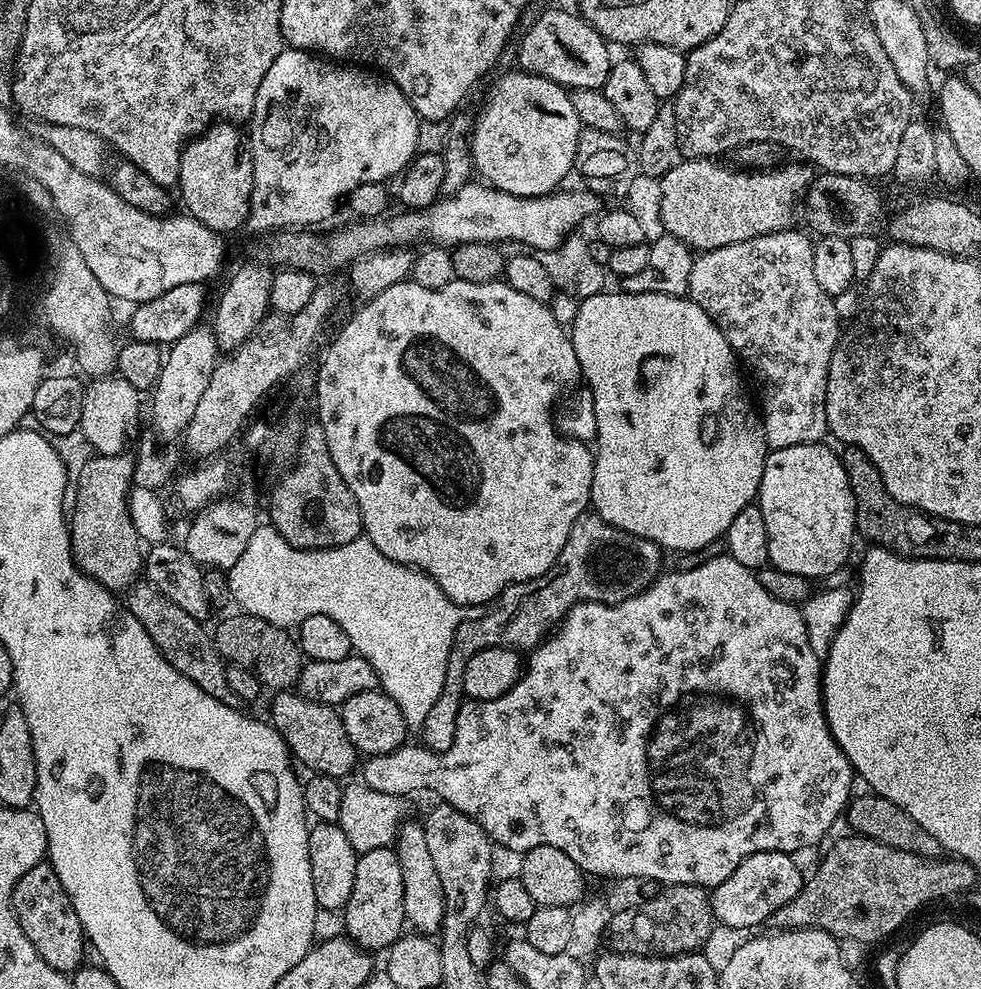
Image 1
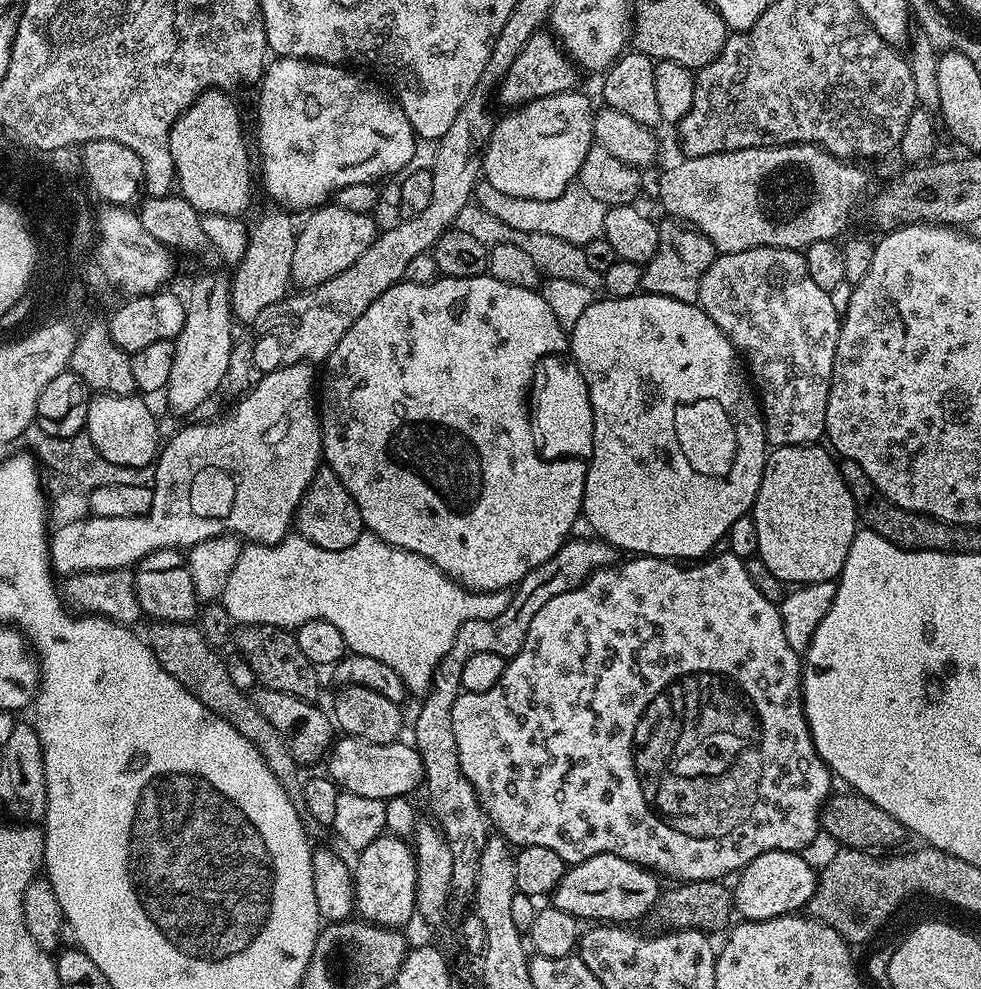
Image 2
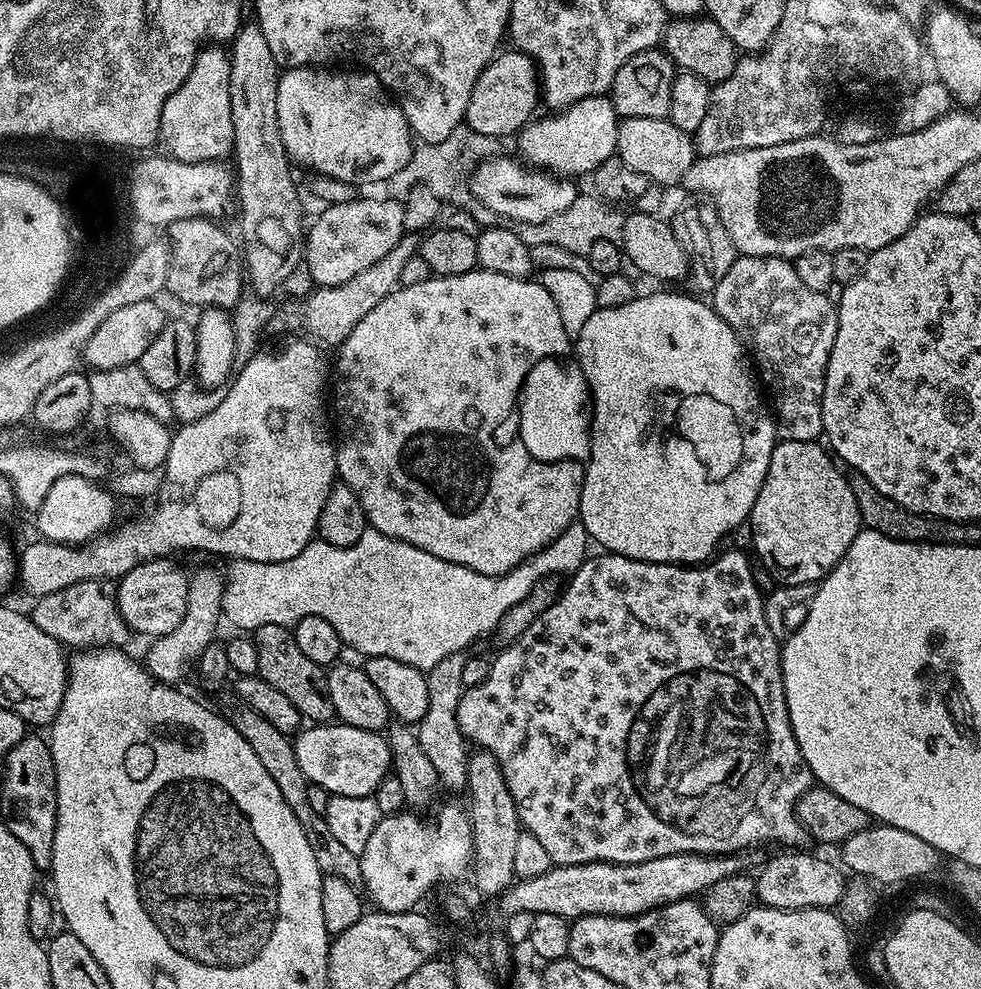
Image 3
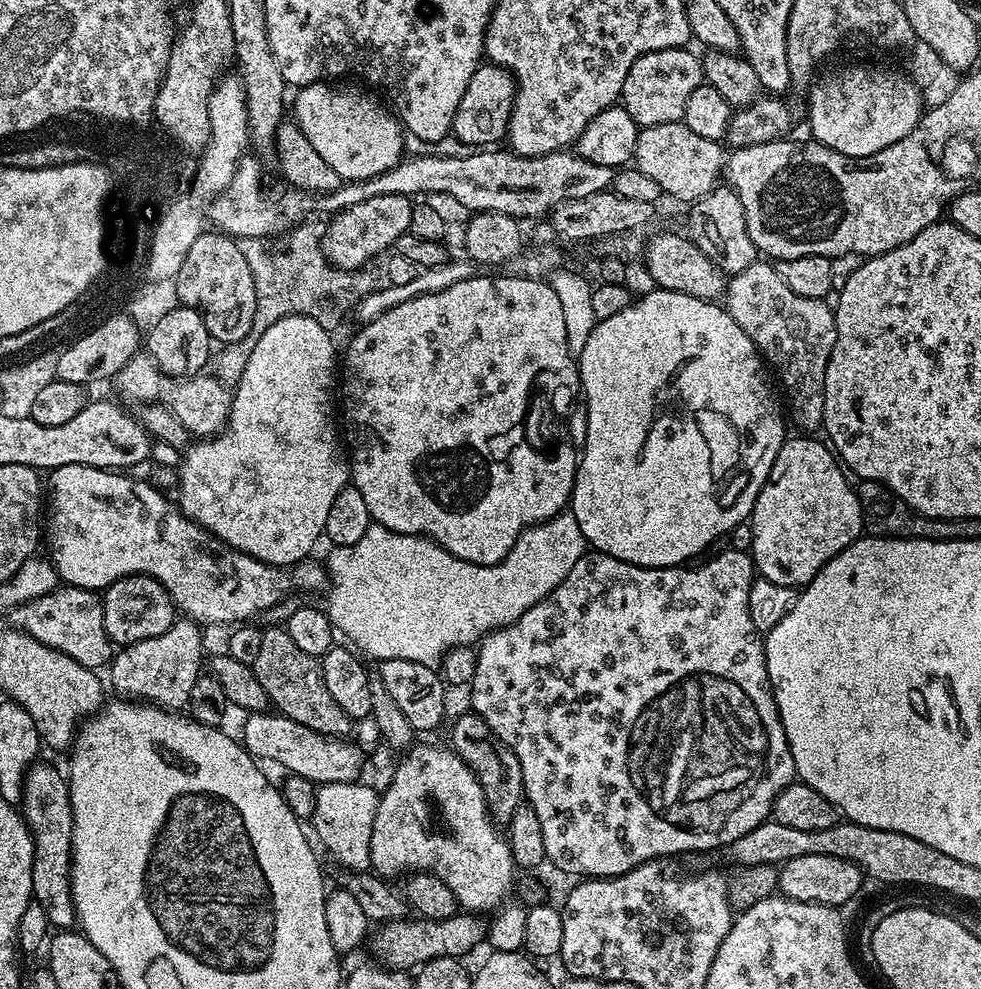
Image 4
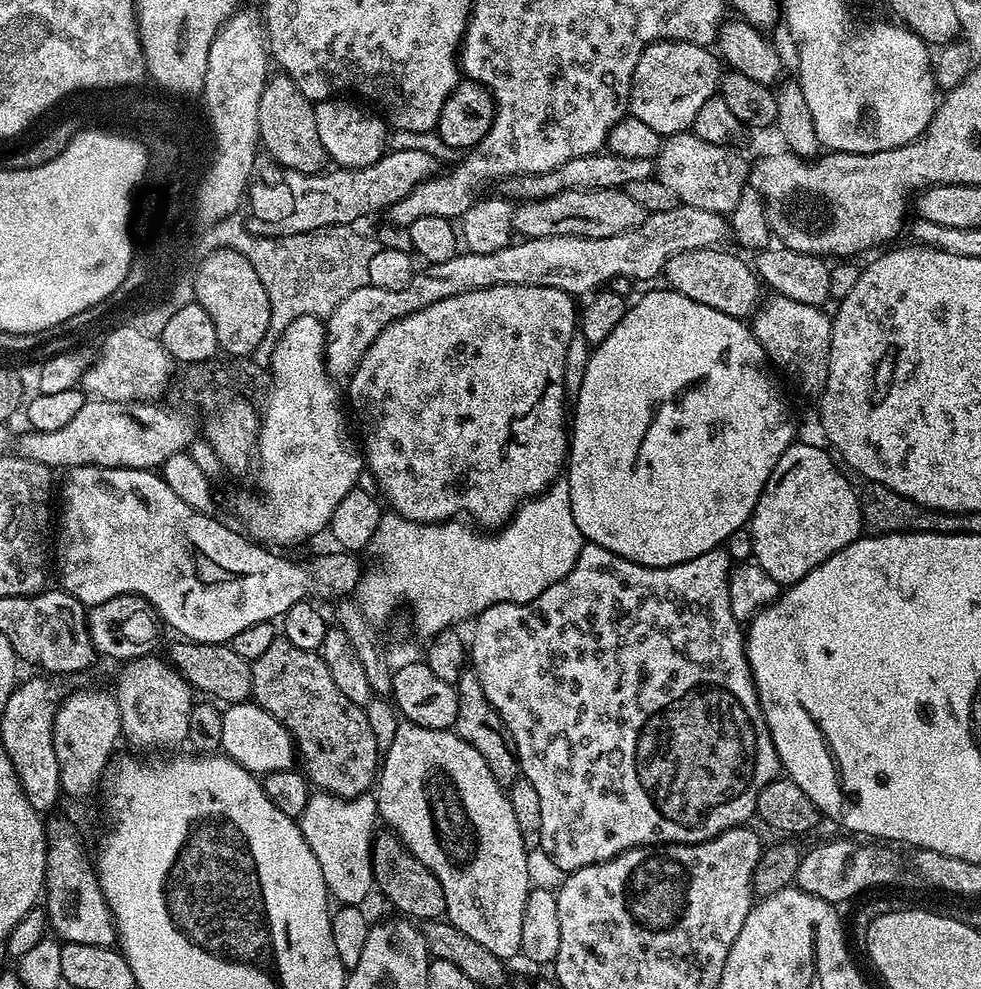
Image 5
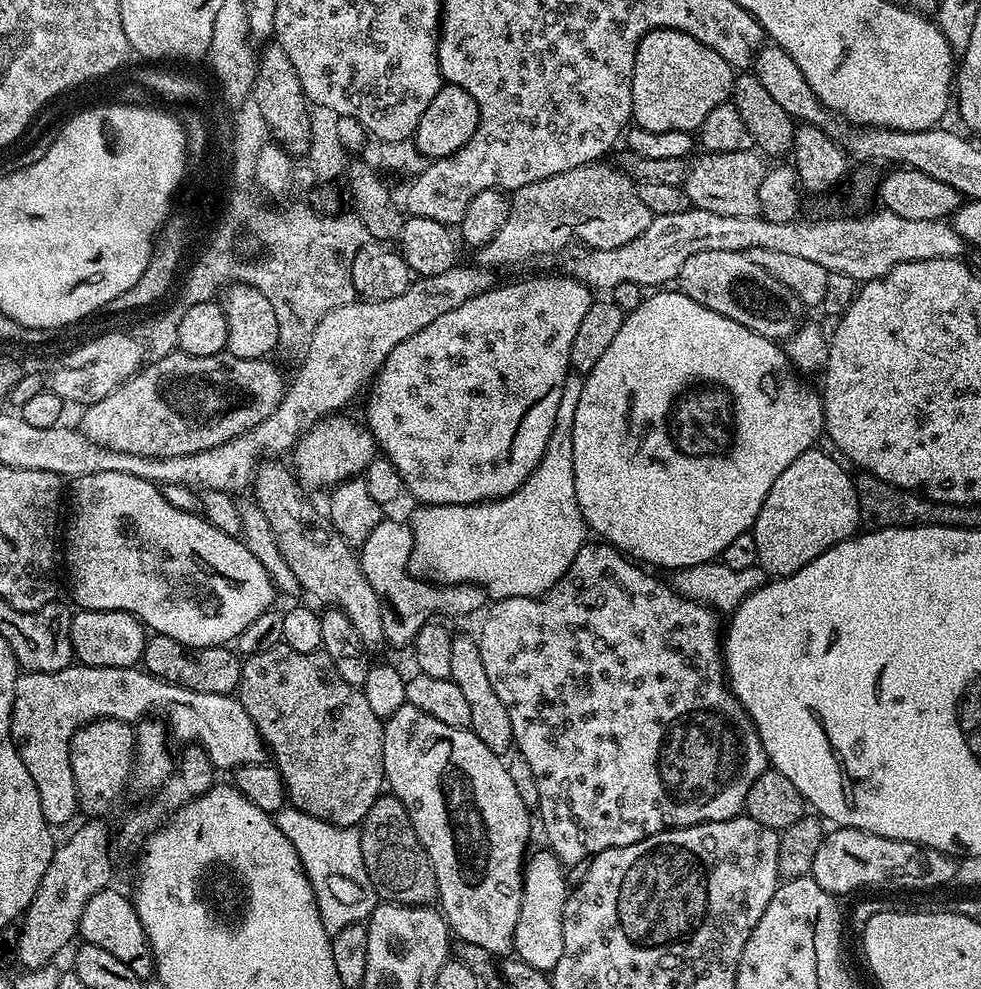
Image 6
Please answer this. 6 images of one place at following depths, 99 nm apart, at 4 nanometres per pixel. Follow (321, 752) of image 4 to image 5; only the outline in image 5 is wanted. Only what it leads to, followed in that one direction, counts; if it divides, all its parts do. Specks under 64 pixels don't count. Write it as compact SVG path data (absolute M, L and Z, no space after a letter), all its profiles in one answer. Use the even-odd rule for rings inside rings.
M255 702L242 704L229 704L222 712L222 742L220 743L223 755L230 757L238 766L242 766L247 772L263 774L274 770L286 770L297 763L298 753L292 742L292 735L266 710L262 710Z

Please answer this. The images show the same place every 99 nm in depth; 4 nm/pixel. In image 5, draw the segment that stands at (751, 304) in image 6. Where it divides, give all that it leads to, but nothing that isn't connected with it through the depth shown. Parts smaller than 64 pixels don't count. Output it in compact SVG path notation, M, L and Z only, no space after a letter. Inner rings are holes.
M720 246L682 250L682 254L674 254L674 258L670 258L664 267L663 279L668 279L667 287L671 291L694 302L702 302L702 306L710 306L722 314L737 318L751 317L762 300L762 281L749 261L747 264L742 257L724 250Z

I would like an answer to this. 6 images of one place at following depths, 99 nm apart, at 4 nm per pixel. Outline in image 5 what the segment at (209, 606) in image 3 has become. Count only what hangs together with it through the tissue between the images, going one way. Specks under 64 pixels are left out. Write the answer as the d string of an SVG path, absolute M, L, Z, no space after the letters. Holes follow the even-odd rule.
M151 654L137 656L123 665L116 680L114 695L120 711L120 731L123 739L138 751L147 748L172 748L188 739L194 689L180 677L167 659Z

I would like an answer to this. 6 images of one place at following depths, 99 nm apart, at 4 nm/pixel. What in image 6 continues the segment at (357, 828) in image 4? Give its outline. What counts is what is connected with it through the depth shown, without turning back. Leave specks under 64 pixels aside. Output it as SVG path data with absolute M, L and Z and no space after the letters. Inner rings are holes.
M285 806L282 811L275 813L274 819L278 830L282 830L282 834L286 836L290 846L294 846L294 850L302 862L306 878L316 895L316 905L320 911L320 917L328 927L329 933L335 934L338 930L351 924L364 924L368 915L376 908L378 897L372 880L366 874L366 866L362 862L359 831L356 828L340 828L336 824L326 822L322 818L314 818L291 806Z

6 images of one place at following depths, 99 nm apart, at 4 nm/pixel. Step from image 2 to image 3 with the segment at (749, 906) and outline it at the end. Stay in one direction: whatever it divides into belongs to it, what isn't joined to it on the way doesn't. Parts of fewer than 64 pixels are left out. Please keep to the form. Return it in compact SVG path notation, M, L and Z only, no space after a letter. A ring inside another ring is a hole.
M784 850L781 856L765 859L756 882L756 899L763 907L798 910L799 908L835 909L844 896L845 873L835 863L811 856L808 850Z

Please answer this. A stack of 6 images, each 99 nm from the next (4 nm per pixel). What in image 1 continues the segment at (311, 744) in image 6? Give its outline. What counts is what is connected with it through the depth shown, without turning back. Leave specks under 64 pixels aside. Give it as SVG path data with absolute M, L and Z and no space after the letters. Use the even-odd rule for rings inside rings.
M235 614L214 628L214 643L220 657L228 664L250 670L265 689L288 690L300 679L306 657L300 651L297 637L287 628L279 628L257 616Z

